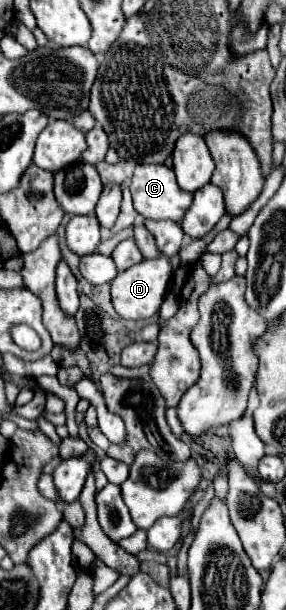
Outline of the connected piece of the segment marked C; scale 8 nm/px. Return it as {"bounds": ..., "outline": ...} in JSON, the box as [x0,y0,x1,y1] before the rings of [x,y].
{"bounds":[130,165,192,221],"outline":[[[138,165],[130,183],[134,209],[144,219],[182,221],[192,193],[178,187],[174,171],[166,165]]]}

